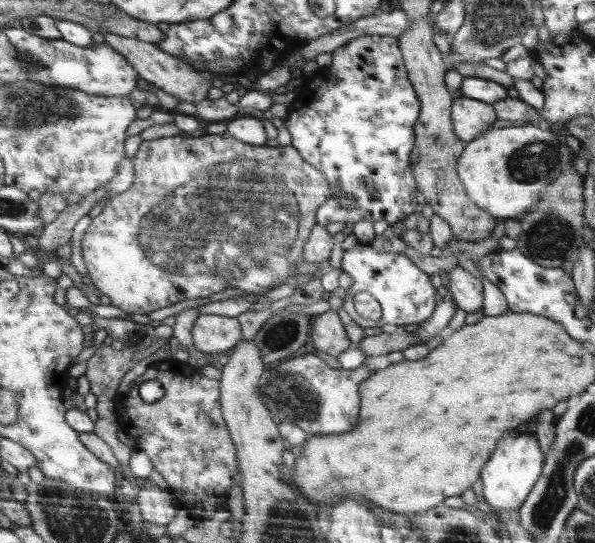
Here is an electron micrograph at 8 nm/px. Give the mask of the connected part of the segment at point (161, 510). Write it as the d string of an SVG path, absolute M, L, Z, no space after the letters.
M149 480L137 493L137 504L145 521L159 526L166 526L173 521L177 509L170 496Z

